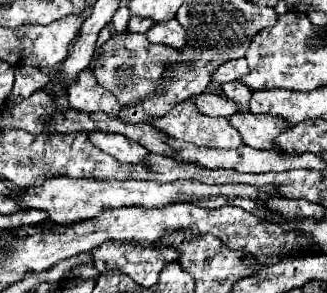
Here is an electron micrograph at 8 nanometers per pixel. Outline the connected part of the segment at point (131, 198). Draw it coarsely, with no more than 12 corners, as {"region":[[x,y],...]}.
{"region":[[47,178],[21,188],[57,224],[175,196],[259,198],[267,188],[201,182]]}

